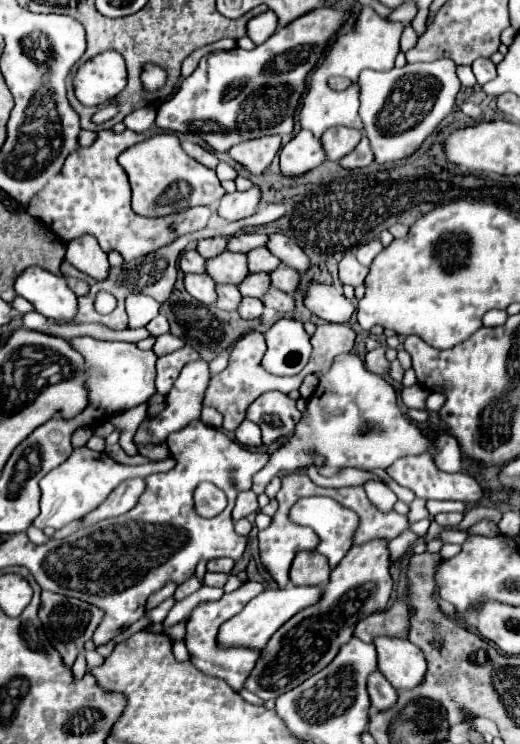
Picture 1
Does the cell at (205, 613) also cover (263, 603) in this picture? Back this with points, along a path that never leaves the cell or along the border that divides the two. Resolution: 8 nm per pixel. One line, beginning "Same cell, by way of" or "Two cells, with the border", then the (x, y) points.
Two cells, with the border (218, 639), (222, 624), (230, 621), (236, 614), (239, 614), (246, 607), (246, 604), (250, 603), (250, 600), (256, 598), (266, 588)

